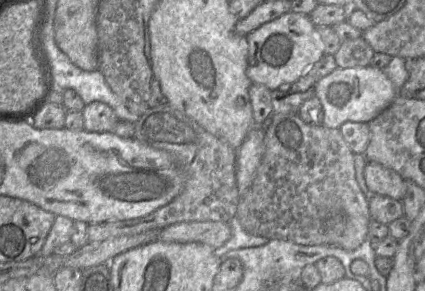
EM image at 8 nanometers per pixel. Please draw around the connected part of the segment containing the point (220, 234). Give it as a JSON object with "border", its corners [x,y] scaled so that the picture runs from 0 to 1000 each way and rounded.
{"border":[[[447,759],[398,773],[374,794],[367,825],[409,835],[464,832],[506,863],[544,814],[544,780],[520,759]]]}

